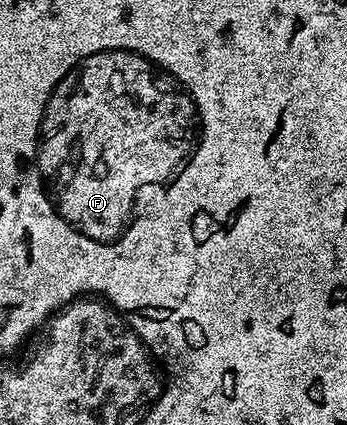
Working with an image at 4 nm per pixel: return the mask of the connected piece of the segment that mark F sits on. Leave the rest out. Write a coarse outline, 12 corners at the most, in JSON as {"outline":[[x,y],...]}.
{"outline":[[137,52],[63,76],[36,166],[111,242],[198,139],[196,103]]}

